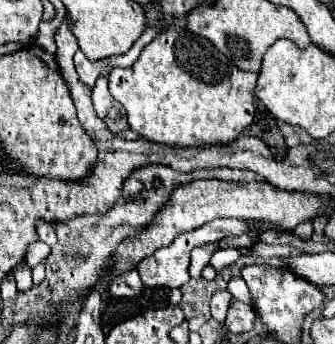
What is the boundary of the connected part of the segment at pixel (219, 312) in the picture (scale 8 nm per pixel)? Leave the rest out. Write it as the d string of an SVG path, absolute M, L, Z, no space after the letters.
M216 291L212 301L210 301L210 309L212 309L212 317L218 321L218 323L224 323L224 317L226 317L226 311L228 311L228 305L230 305L230 299L232 295L228 291Z

